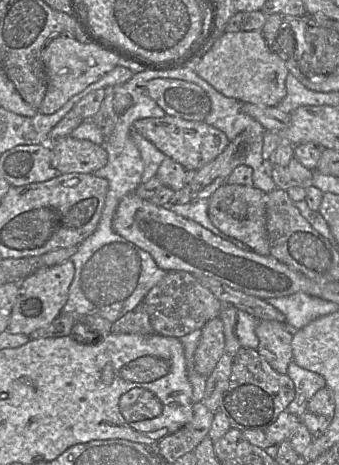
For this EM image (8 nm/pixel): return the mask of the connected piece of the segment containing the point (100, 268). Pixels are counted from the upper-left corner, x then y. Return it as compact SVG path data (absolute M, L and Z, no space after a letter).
M112 184L109 195L106 196L102 215L95 232L78 245L76 253L69 259L75 267L75 275L69 288L68 299L61 312L76 312L82 315L96 315L103 317L111 323L116 322L127 312L141 304L144 297L168 272L159 268L152 256L128 240L117 236L107 237L109 233L109 220L115 211L117 197L122 193L121 184Z

